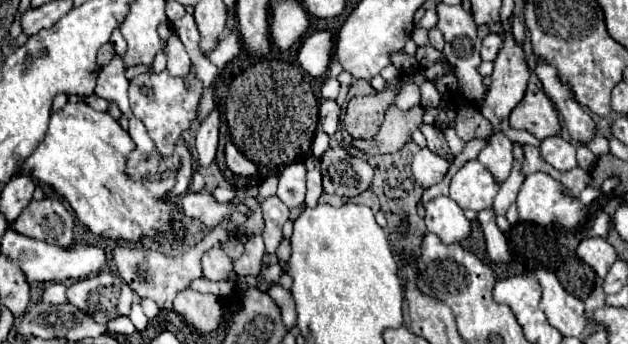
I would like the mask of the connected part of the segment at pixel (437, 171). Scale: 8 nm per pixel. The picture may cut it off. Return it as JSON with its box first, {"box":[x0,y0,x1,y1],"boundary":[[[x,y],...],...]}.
{"box":[413,147,449,189],"boundary":[[[423,147],[415,159],[413,159],[413,177],[415,181],[423,187],[423,189],[429,189],[431,185],[439,183],[443,179],[443,175],[447,173],[449,169],[449,163],[437,155],[433,155],[427,147]]]}

